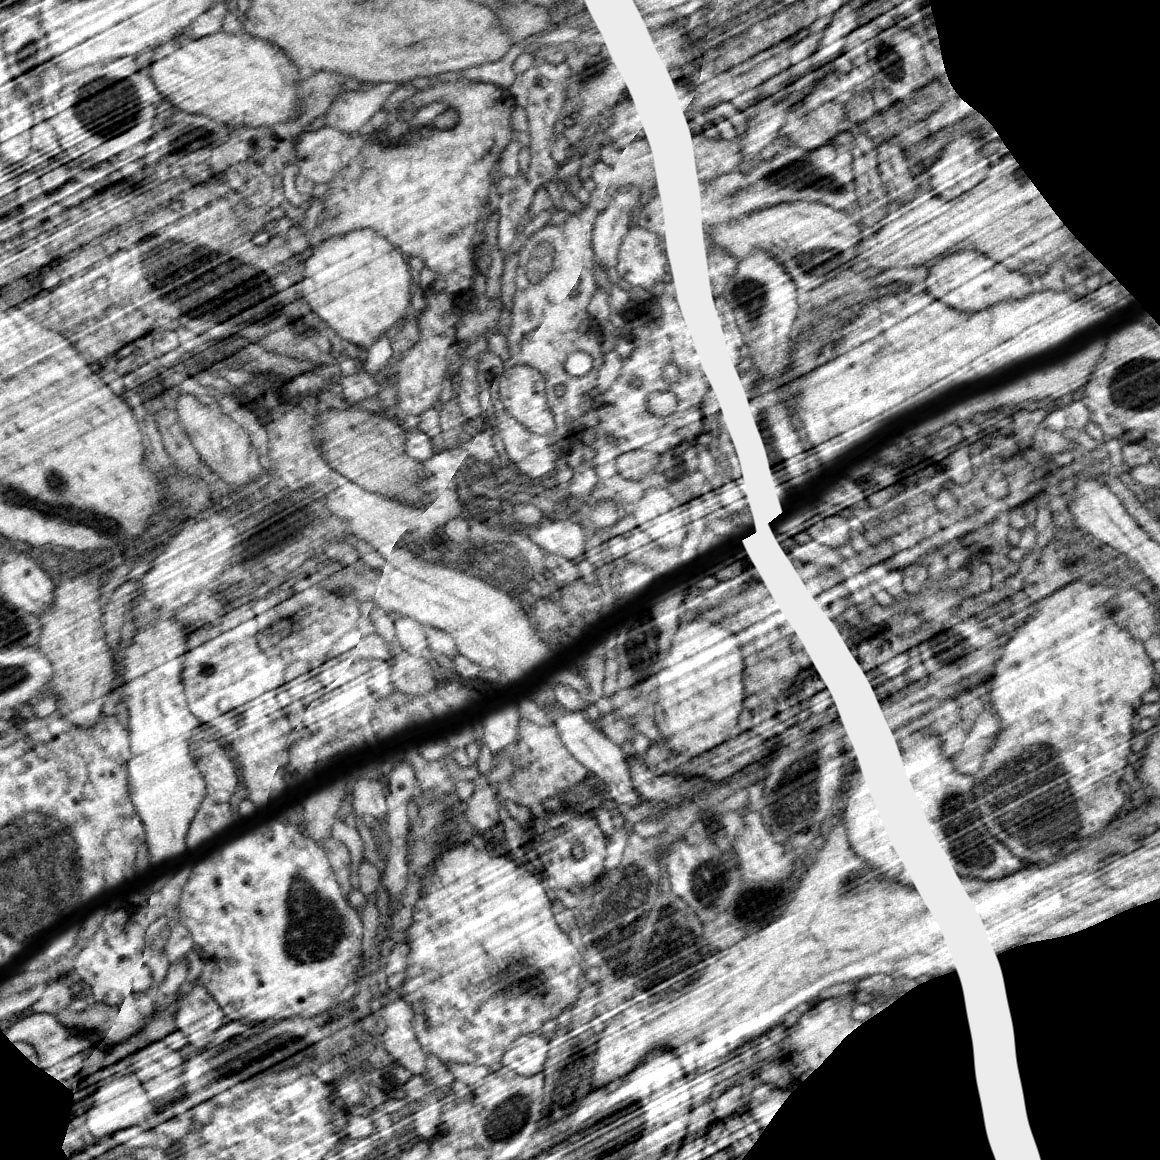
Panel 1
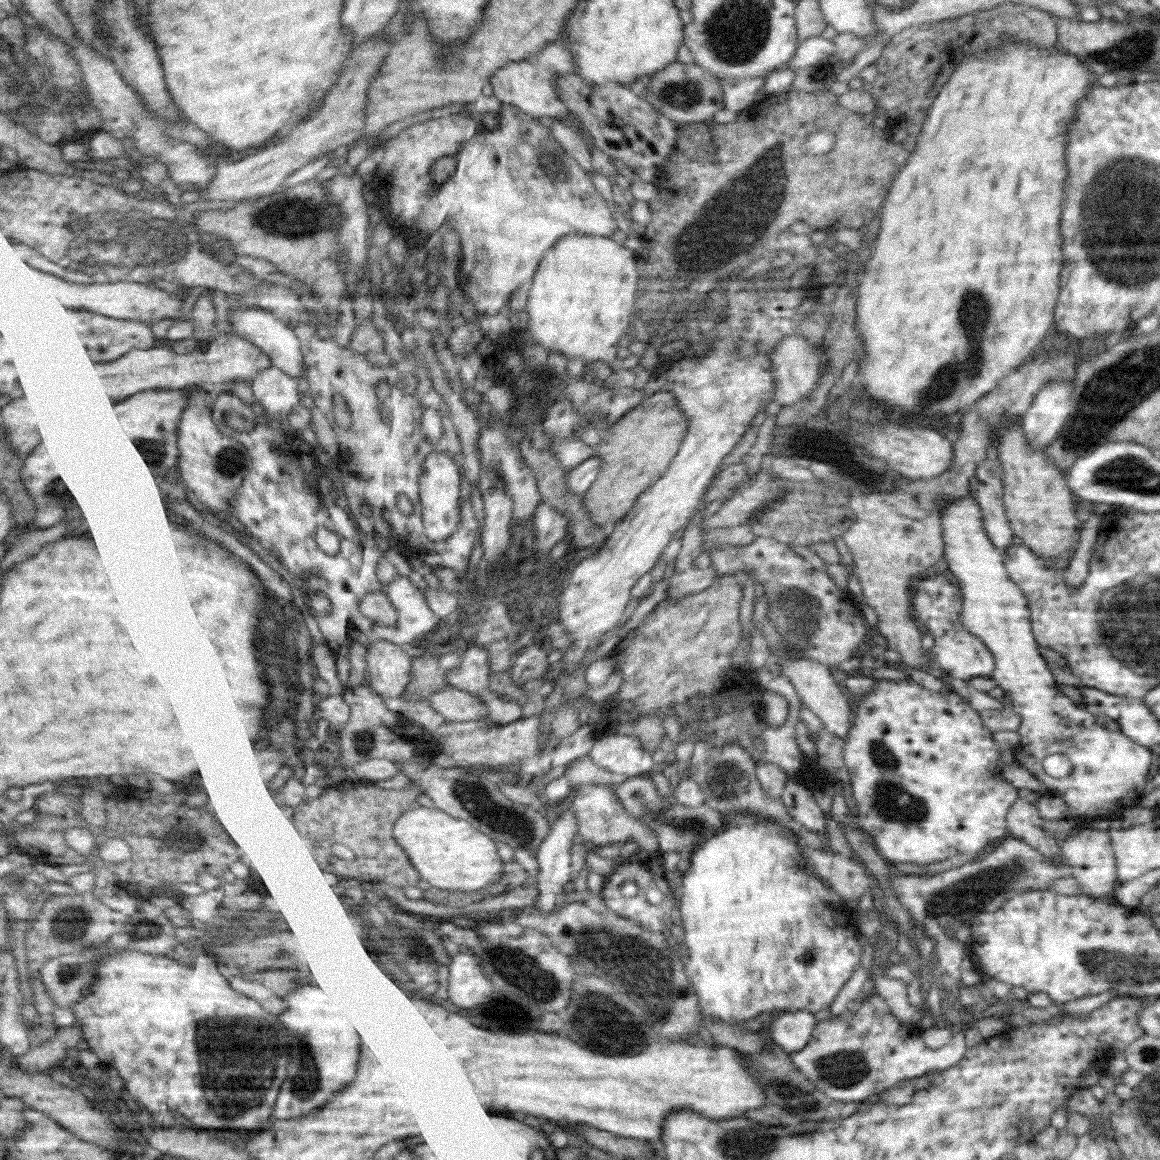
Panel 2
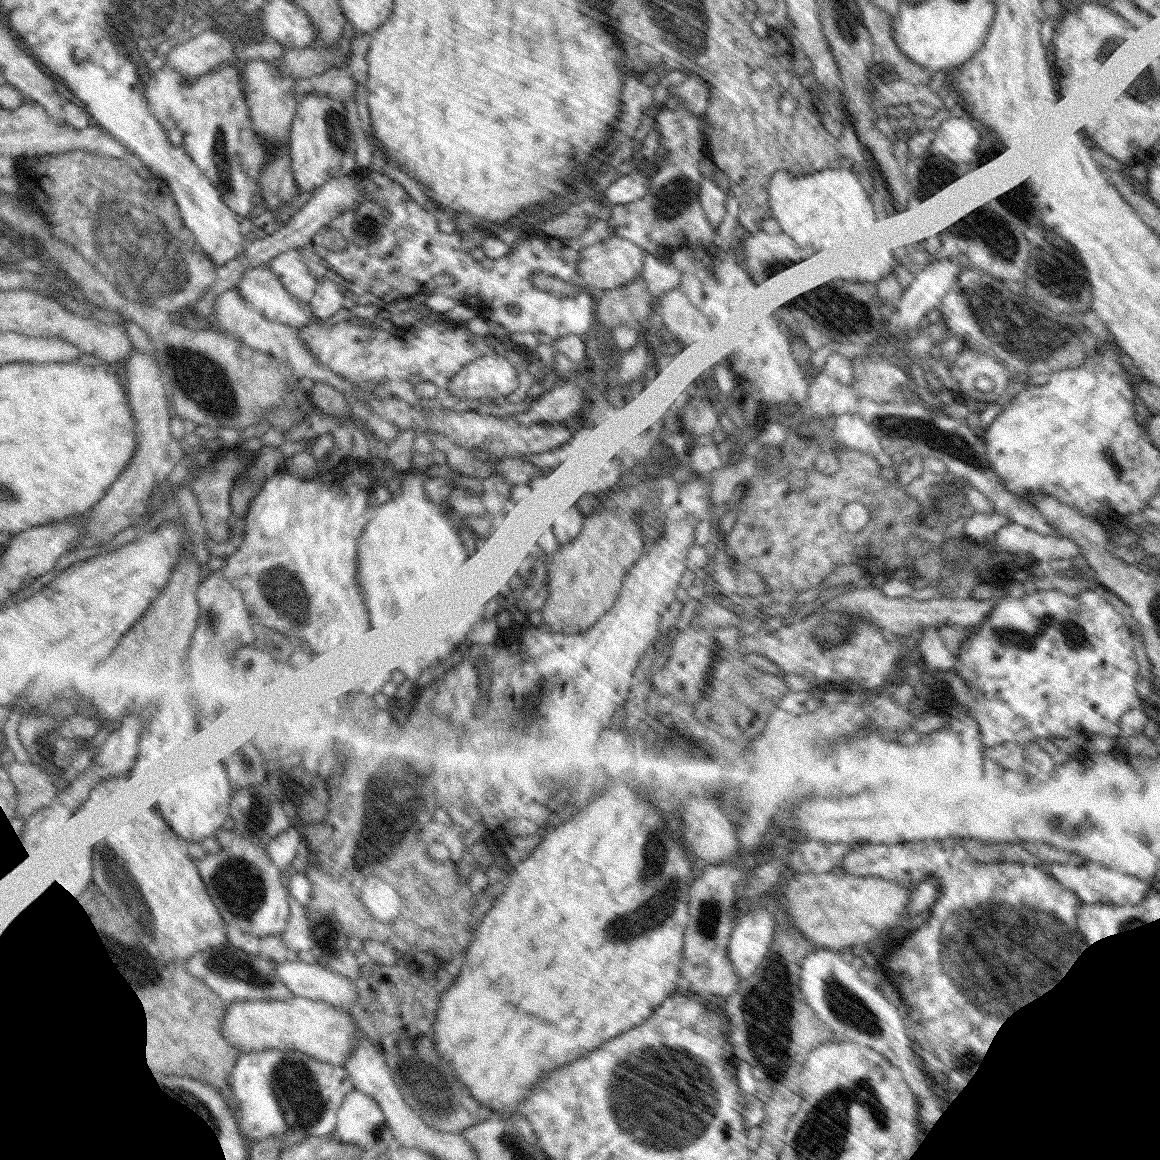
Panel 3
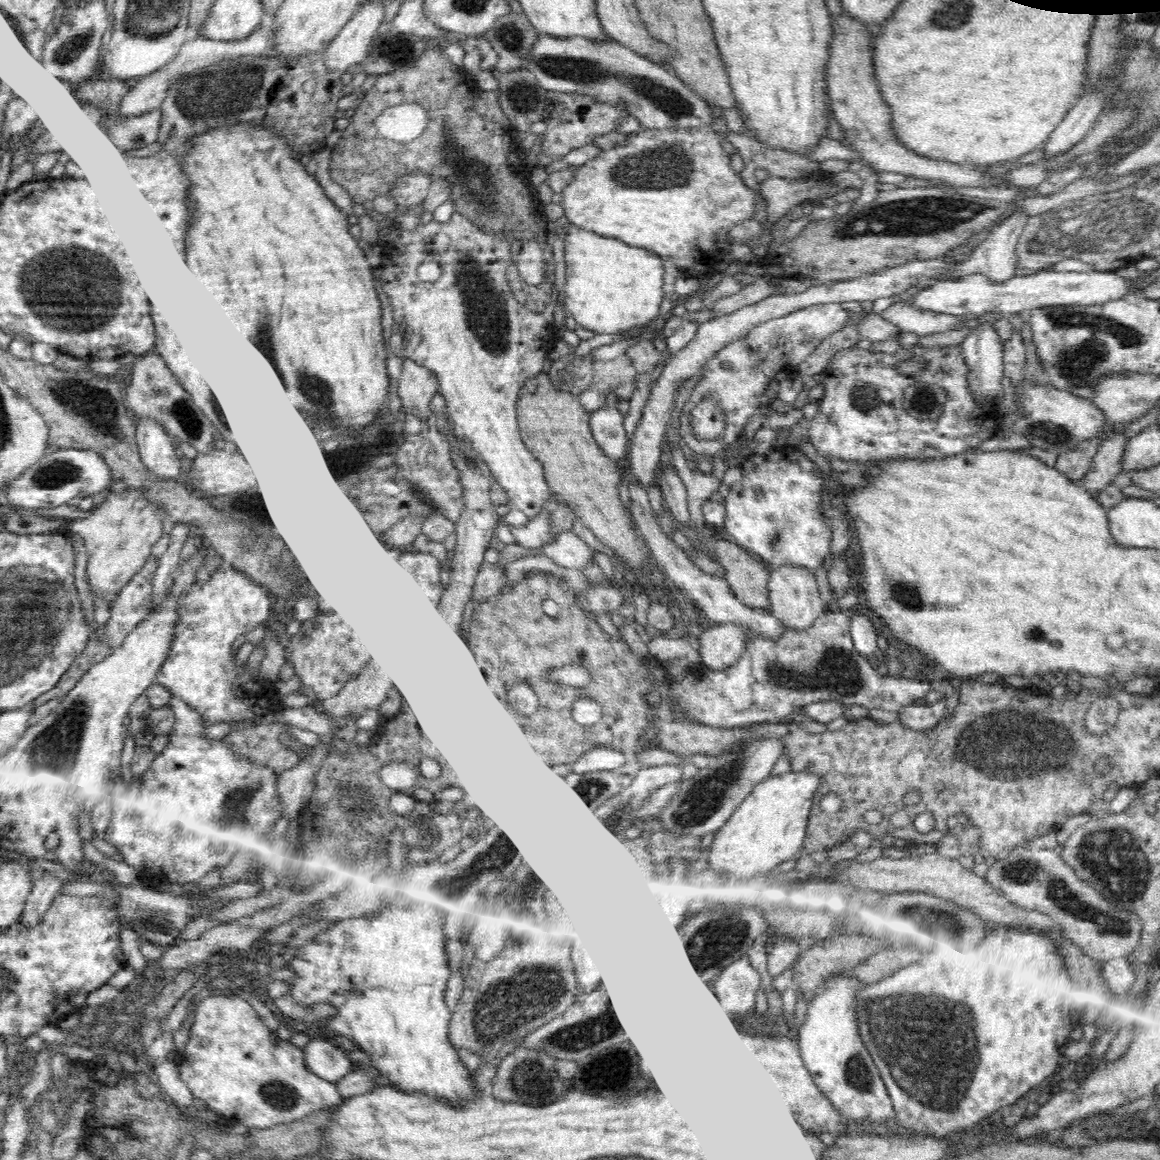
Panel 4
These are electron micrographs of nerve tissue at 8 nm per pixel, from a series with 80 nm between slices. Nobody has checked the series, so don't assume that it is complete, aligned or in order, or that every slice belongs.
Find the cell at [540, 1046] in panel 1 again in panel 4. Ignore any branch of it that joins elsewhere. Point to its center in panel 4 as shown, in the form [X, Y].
[325, 1060]

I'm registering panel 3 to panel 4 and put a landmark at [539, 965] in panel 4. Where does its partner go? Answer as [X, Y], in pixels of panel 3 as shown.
[972, 318]

